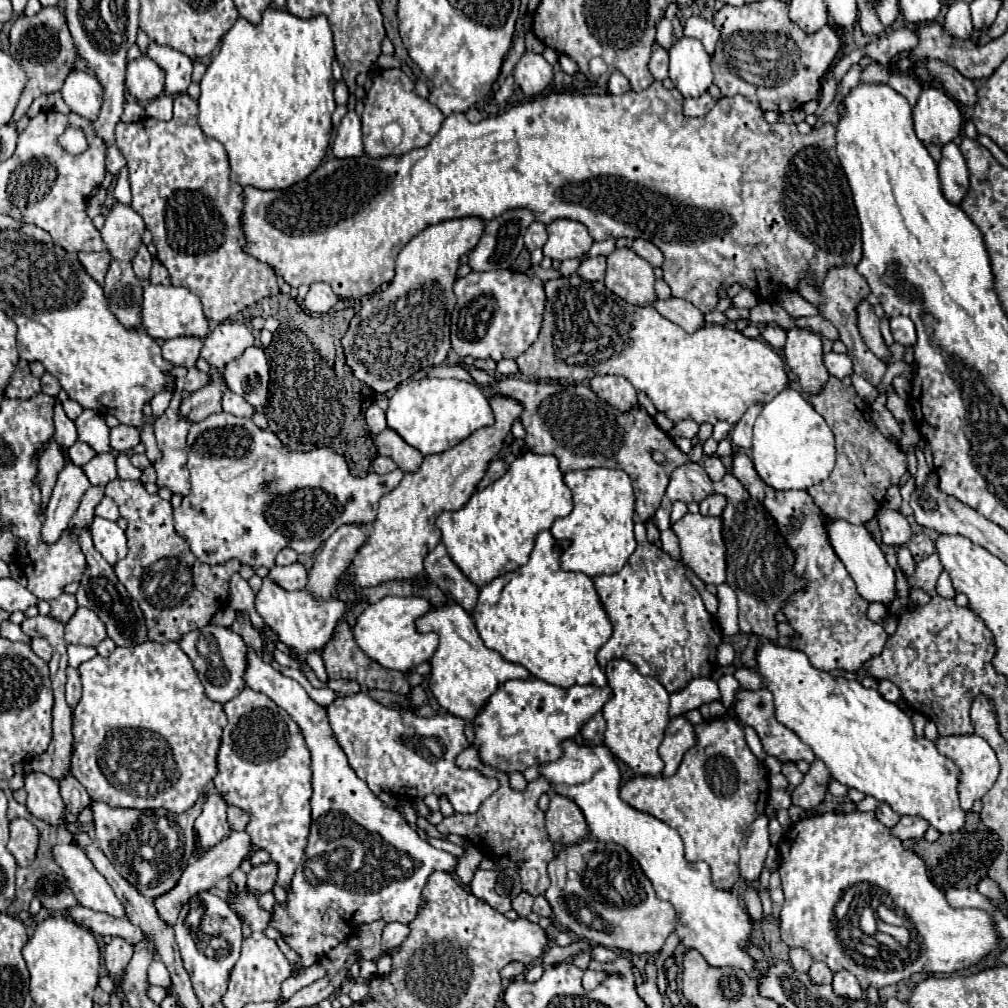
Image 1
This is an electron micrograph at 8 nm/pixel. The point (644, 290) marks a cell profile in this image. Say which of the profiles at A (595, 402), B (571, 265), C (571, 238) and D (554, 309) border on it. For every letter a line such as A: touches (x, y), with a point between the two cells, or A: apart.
A: apart
B: apart
C: apart
D: touches (623, 298)

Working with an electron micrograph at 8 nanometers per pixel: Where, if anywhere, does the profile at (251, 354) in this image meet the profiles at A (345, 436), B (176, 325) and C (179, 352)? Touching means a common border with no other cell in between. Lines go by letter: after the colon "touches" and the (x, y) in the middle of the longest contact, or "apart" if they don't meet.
A: touches (269, 377)
B: apart
C: apart

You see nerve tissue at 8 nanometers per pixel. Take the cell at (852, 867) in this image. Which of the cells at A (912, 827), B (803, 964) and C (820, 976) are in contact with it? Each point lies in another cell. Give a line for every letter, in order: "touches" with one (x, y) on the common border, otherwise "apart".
A: touches (894, 836)
B: touches (809, 952)
C: touches (825, 964)

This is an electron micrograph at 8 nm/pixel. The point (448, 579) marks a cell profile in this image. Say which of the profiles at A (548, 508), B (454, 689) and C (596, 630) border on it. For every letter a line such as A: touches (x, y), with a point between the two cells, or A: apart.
A: touches (458, 566)
B: touches (459, 604)
C: touches (476, 600)

